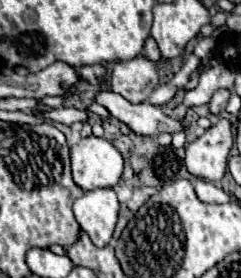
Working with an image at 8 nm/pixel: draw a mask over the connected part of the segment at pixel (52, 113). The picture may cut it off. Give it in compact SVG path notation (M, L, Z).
M60 107L60 109L50 109L48 113L42 113L42 117L48 117L52 121L60 121L64 125L72 125L74 121L86 121L88 115L84 111L78 111L78 109L66 109L66 107Z

